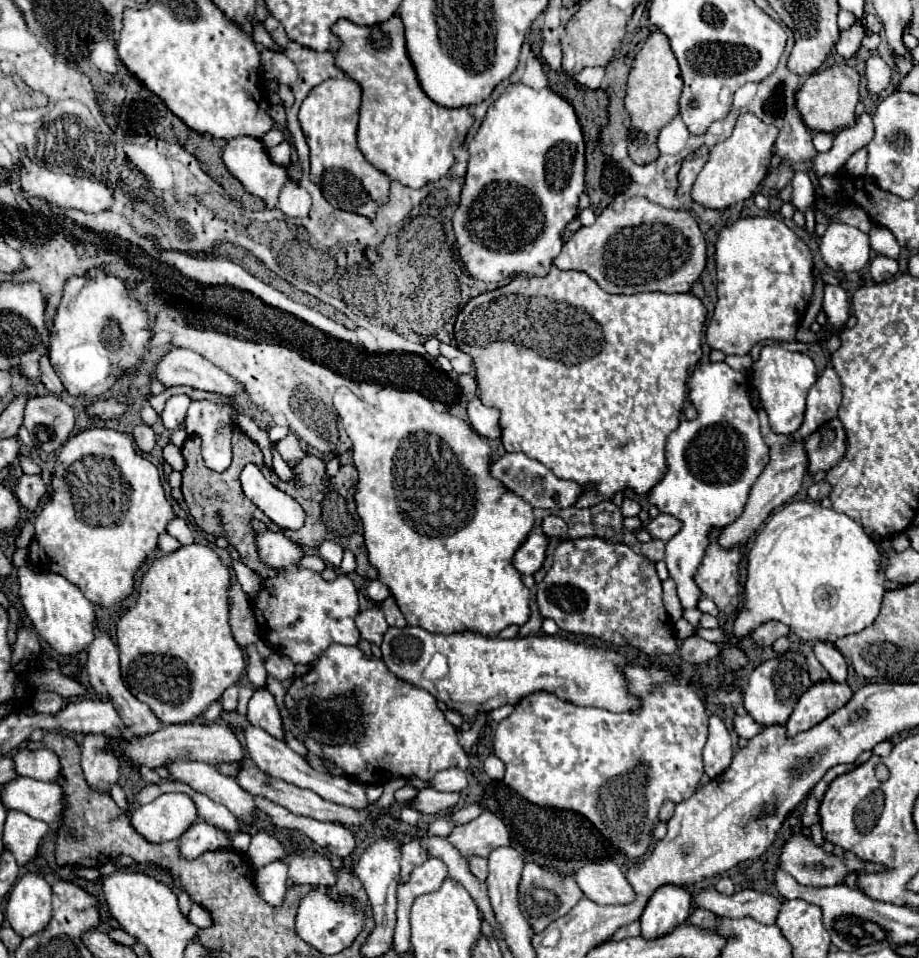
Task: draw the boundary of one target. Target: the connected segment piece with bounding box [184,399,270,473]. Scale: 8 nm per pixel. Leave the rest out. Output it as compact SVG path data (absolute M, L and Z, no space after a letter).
M208 399L192 401L184 425L186 425L188 435L198 435L202 439L202 445L206 447L206 451L214 451L216 449L216 457L204 457L206 467L212 469L212 471L222 473L222 471L226 471L230 467L230 463L232 463L232 445L230 445L230 441L232 441L232 433L234 433L236 427L238 427L240 433L248 435L262 449L262 453L266 457L266 463L270 463L270 439L268 439L268 431L266 429L262 431L262 427L254 419L250 419L246 413L242 413L242 411L230 407L230 405L224 405L224 403L218 403L218 401L214 403L214 401L208 401Z

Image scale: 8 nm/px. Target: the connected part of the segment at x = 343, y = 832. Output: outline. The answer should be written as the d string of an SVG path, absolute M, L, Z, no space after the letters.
M254 797L254 801L276 825L308 835L316 845L324 847L328 853L344 859L354 851L354 837L346 827L338 823L324 823L316 819L302 819L300 815L290 815L290 811L282 811L282 807L274 807L274 803L266 803L266 799Z

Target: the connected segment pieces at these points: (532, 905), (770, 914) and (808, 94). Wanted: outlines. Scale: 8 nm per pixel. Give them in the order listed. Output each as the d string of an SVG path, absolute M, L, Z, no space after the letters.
M536 863L524 865L520 885L518 885L518 905L520 905L520 911L526 917L526 921L534 933L544 931L552 921L566 915L582 897L584 897L584 893L580 891L580 887L576 885L576 881L570 875L568 877L556 875L552 871L542 869Z
M706 887L692 895L696 907L712 911L718 917L742 917L750 915L760 923L772 925L780 911L780 901L772 895L762 895L756 891L740 891L734 895L722 895L716 887Z
M838 63L832 69L812 73L796 95L796 107L802 115L804 125L812 131L822 131L822 133L834 133L838 129L852 127L856 121L854 109L860 99L858 87L860 87L860 75L854 67L848 67L846 63Z

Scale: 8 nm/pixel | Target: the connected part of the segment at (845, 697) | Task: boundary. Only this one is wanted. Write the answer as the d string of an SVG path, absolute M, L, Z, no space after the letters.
M836 681L814 683L800 697L798 705L794 707L794 713L786 721L788 735L798 735L818 725L828 715L832 715L836 709L846 705L850 697L852 697L852 689L848 683L836 683Z

